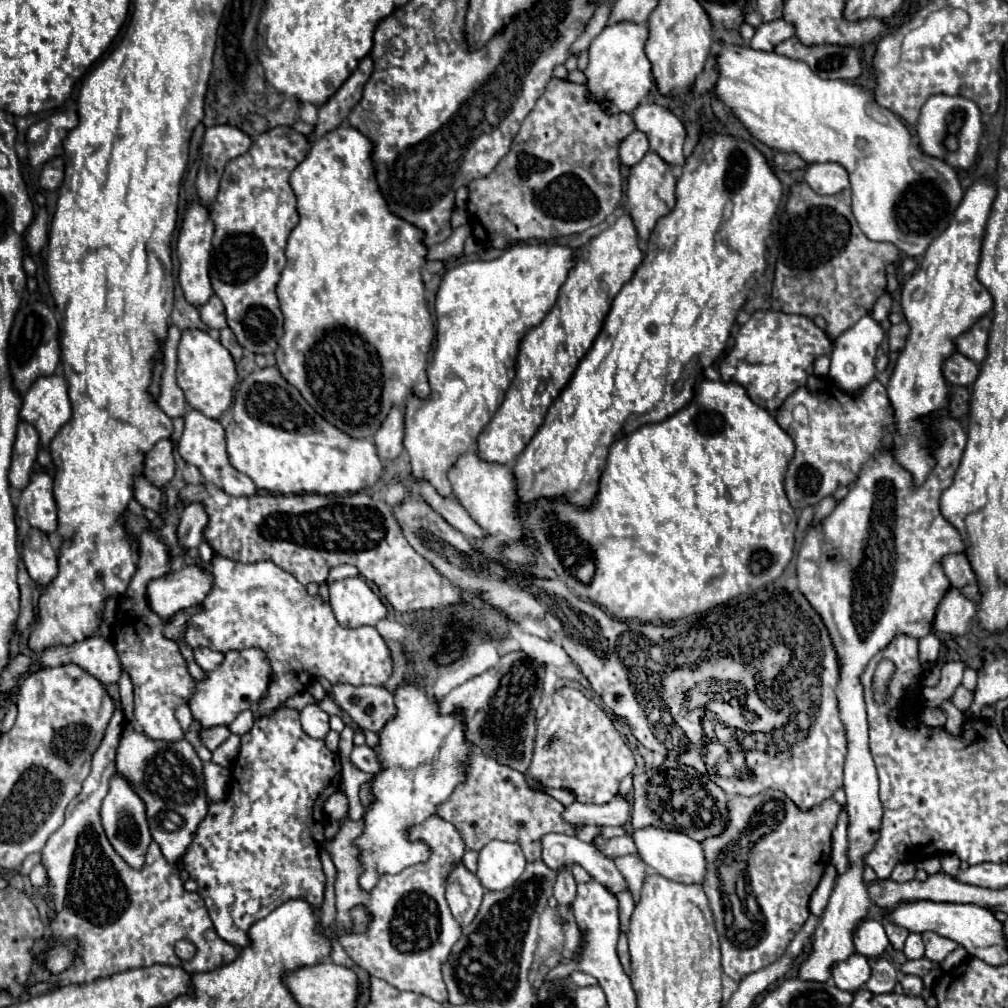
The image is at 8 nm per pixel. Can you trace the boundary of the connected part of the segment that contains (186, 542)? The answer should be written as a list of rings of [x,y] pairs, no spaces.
[[[187,502],[181,510],[181,522],[177,528],[179,544],[183,548],[197,548],[203,540],[203,528],[207,526],[207,512],[199,502]]]

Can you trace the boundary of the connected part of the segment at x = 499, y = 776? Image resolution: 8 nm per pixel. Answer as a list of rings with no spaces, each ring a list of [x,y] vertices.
[[[471,754],[471,768],[467,780],[455,788],[447,802],[439,804],[437,814],[449,820],[463,836],[467,848],[481,850],[491,840],[517,842],[527,860],[541,860],[541,836],[547,832],[575,834],[577,826],[563,822],[563,804],[543,792],[533,792],[525,776],[513,768],[497,764],[483,754]]]

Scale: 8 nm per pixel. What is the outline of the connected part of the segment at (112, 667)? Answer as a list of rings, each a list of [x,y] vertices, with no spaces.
[[[91,636],[73,646],[57,646],[39,654],[43,666],[77,664],[101,684],[117,684],[121,678],[121,664],[113,644],[103,636]]]

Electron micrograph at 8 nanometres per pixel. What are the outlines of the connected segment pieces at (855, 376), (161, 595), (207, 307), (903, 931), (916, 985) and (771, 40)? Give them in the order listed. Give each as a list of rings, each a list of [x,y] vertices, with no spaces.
[[[863,316],[855,326],[851,326],[833,342],[829,376],[839,384],[839,388],[843,388],[845,392],[859,392],[875,378],[875,354],[883,338],[885,330],[881,328],[881,324],[871,316]]]
[[[189,564],[177,572],[169,572],[163,578],[149,582],[149,606],[163,620],[167,620],[181,610],[203,604],[207,594],[213,590],[213,582],[215,578],[207,568],[199,564]]]
[[[211,296],[211,300],[207,300],[207,304],[201,306],[199,310],[201,320],[209,326],[209,328],[225,328],[227,320],[225,320],[225,312],[223,312],[223,302],[217,296]]]
[[[885,922],[885,932],[887,932],[887,936],[889,936],[891,946],[893,946],[895,950],[901,950],[903,944],[905,944],[905,938],[907,938],[907,934],[909,934],[907,928],[897,926],[897,924],[893,924],[893,922]]]
[[[903,976],[901,984],[903,984],[903,992],[907,996],[919,996],[923,990],[923,982],[919,976]]]
[[[773,20],[771,24],[761,24],[755,28],[755,36],[751,38],[749,46],[753,50],[771,52],[779,42],[791,38],[795,34],[795,28],[787,24],[785,20]]]

